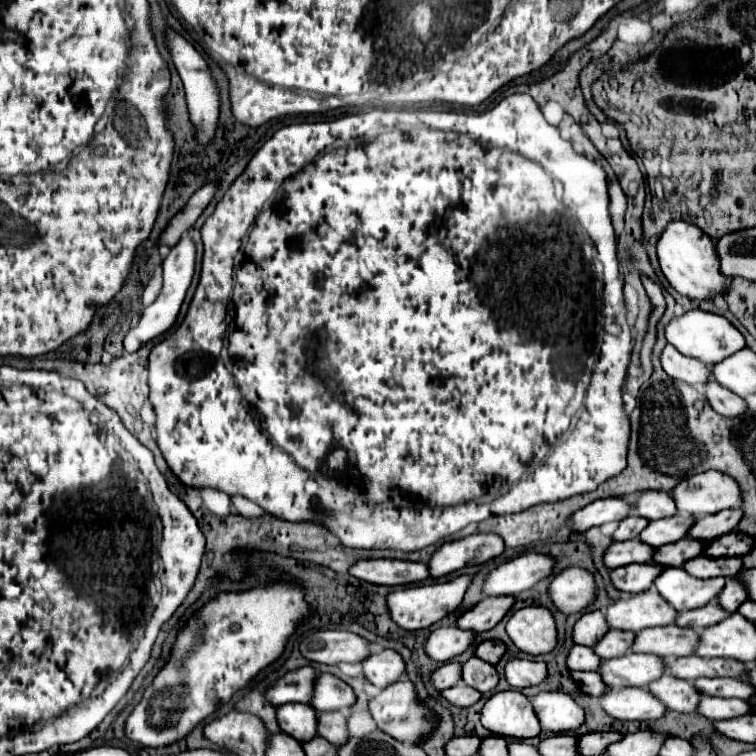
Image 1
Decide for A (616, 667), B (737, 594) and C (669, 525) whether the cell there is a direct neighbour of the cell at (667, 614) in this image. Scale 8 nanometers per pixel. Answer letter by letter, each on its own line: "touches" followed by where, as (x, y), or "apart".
A: apart
B: apart
C: apart

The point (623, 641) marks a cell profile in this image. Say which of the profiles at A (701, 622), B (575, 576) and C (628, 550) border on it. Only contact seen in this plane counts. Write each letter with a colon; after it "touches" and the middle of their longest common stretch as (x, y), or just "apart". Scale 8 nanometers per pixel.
A: apart
B: apart
C: apart

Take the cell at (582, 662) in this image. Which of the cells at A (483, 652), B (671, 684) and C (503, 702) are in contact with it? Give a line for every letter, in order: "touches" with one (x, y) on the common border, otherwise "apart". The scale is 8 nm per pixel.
A: apart
B: apart
C: apart

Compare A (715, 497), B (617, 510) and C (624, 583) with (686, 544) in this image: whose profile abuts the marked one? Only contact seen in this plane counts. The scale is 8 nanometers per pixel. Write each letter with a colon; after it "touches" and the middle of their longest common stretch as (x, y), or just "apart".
A: apart
B: apart
C: touches (658, 565)

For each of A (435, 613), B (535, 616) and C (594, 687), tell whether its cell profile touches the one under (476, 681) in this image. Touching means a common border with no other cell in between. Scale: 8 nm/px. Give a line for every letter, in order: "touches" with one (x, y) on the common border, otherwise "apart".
A: apart
B: apart
C: apart

